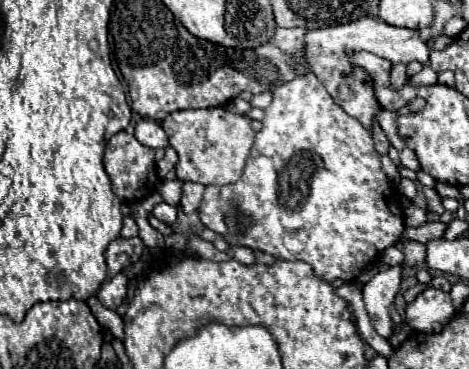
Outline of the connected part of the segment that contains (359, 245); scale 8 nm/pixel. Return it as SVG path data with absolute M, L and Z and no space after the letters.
M312 72L274 90L274 100L266 108L262 130L256 134L242 178L228 186L206 186L198 212L202 224L224 236L230 246L260 250L278 260L304 260L326 282L336 278L356 280L358 272L374 262L382 250L396 244L404 232L400 194L380 166L372 132L336 106Z

